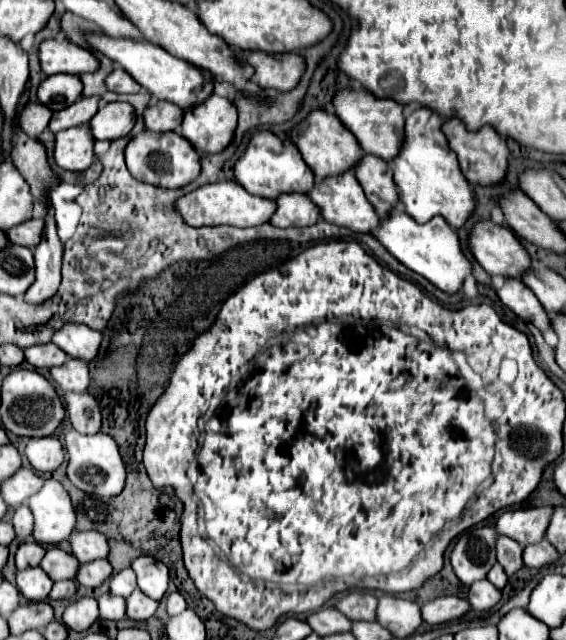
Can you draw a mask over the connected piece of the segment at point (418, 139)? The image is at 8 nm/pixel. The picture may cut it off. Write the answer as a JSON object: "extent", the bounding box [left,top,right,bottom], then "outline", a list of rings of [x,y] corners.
{"extent":[390,108,474,228],"outline":[[[416,108],[406,116],[404,138],[398,154],[390,160],[400,204],[418,224],[442,216],[452,228],[460,228],[474,210],[474,194],[458,168],[456,154],[450,150],[442,130],[442,118],[430,108]]]}

